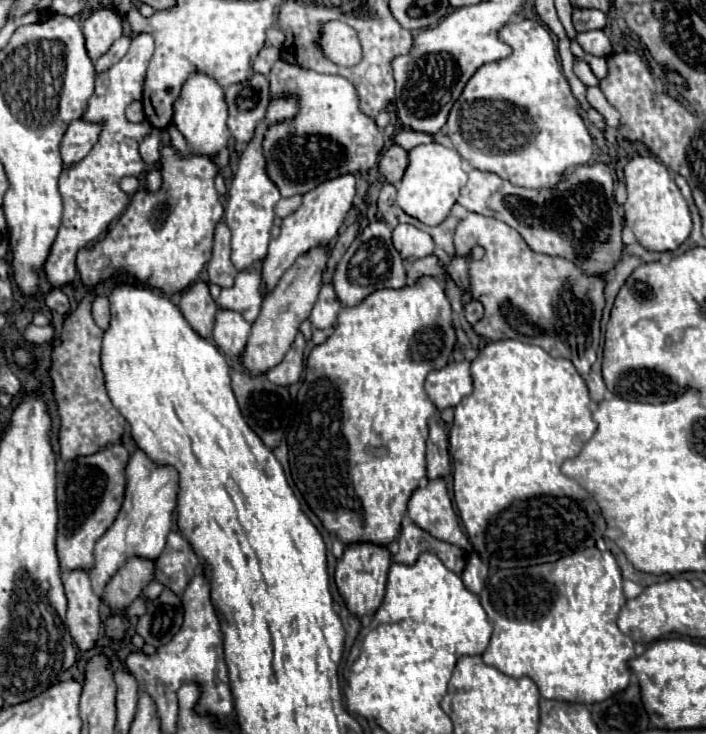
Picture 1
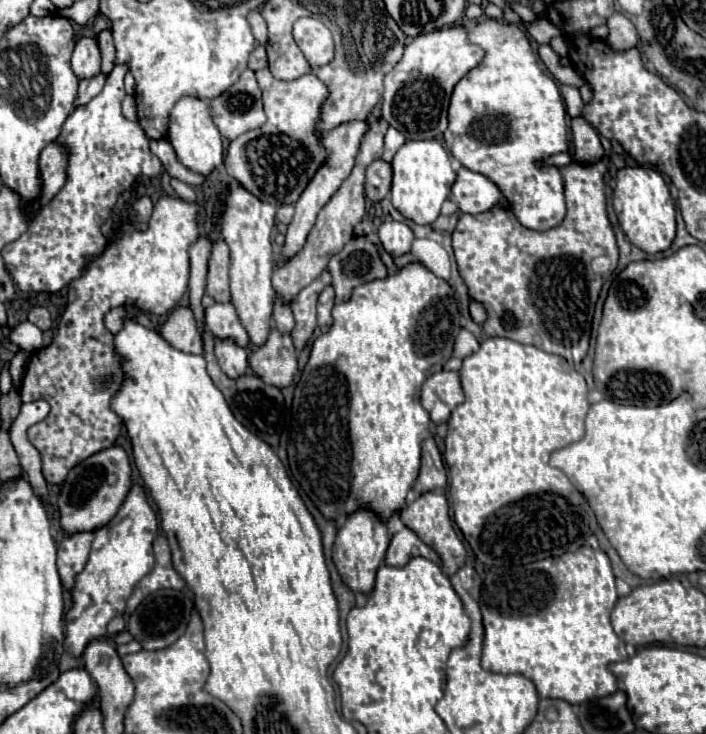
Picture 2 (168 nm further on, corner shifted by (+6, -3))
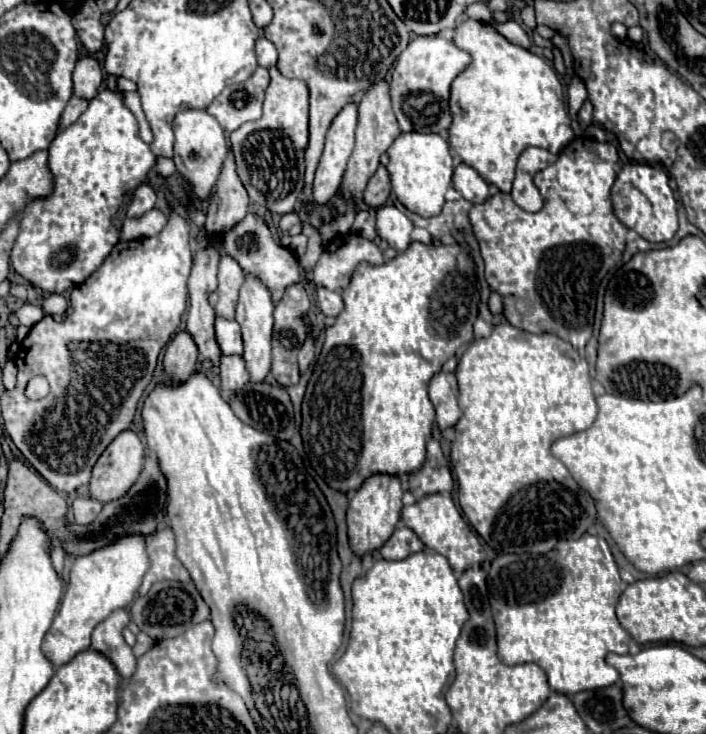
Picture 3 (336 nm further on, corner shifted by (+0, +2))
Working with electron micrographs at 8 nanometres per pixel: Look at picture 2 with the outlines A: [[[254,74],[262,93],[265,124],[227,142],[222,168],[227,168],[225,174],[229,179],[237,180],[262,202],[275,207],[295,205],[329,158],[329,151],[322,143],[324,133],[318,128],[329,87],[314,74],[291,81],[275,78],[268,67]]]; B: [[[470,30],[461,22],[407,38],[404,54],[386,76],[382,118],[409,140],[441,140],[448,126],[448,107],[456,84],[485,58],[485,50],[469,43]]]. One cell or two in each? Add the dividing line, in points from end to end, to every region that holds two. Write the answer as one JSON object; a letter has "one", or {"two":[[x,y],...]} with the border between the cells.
{"A":"one","B":"one"}

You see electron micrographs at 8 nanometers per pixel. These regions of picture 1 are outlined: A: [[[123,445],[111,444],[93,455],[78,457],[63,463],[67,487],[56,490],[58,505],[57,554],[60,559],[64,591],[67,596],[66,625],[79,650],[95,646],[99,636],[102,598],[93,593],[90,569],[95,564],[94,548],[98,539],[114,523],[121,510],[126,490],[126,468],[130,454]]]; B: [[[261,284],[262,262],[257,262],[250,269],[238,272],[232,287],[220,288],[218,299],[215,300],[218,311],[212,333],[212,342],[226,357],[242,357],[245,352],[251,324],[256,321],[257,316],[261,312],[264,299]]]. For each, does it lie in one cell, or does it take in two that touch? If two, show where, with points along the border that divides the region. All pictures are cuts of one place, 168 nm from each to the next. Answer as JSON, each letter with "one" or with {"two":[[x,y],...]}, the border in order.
{"A":{"two":[[89,570],[84,566],[80,566],[63,571]]},"B":{"two":[[218,310],[220,308],[235,310],[250,324]]}}

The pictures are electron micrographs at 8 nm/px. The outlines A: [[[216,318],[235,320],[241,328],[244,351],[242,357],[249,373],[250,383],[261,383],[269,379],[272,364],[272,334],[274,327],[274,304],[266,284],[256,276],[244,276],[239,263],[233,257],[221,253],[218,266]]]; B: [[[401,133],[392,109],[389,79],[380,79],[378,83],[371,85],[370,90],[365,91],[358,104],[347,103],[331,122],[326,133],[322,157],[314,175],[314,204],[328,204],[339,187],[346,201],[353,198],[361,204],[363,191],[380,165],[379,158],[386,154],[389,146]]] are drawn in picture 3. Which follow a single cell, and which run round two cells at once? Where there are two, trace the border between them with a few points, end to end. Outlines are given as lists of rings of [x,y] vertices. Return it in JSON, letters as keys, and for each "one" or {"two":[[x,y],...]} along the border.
{"A":{"two":[[244,276],[238,292],[234,319]]},"B":{"two":[[358,104],[354,144],[347,159],[341,186]]}}

